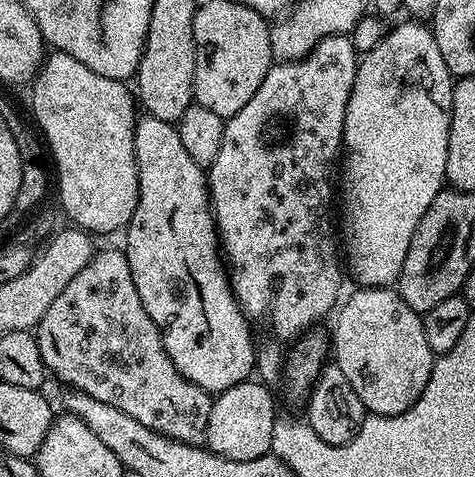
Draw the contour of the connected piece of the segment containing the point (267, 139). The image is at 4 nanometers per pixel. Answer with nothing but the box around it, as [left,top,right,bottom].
[209,34,359,340]

